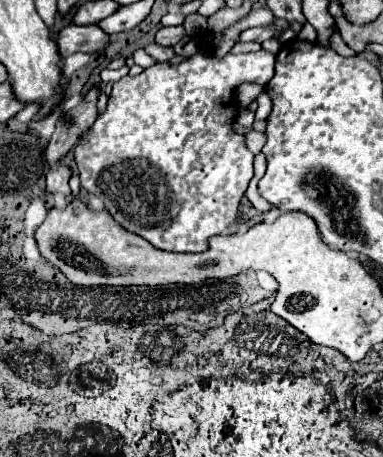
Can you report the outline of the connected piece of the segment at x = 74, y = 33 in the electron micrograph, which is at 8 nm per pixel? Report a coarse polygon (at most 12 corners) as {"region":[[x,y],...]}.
{"region":[[69,24],[57,36],[59,54],[97,52],[107,36],[99,26]]}

